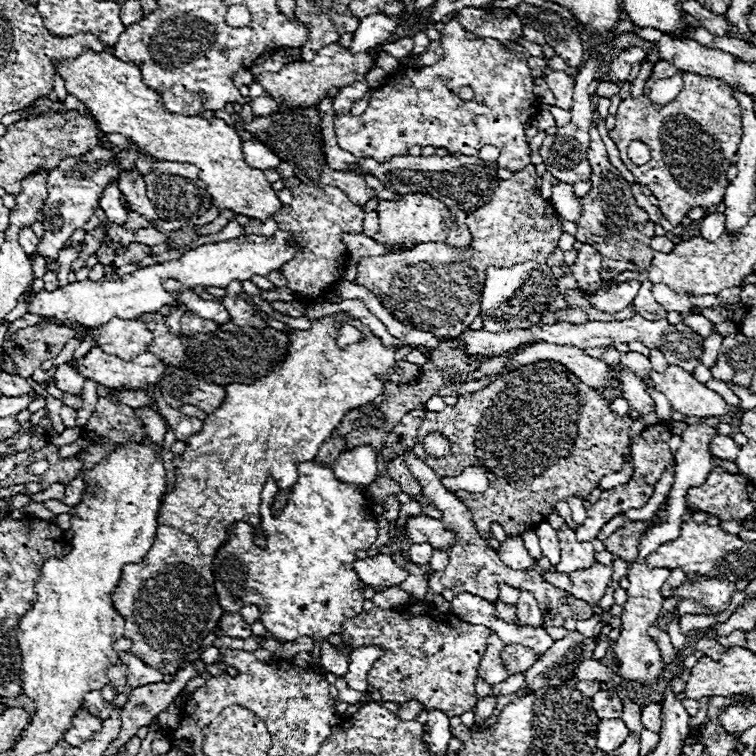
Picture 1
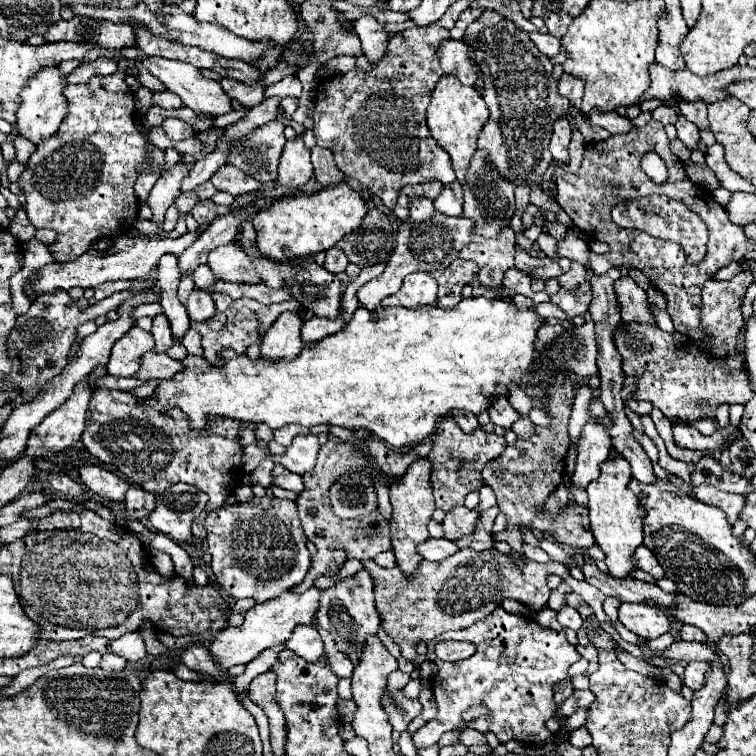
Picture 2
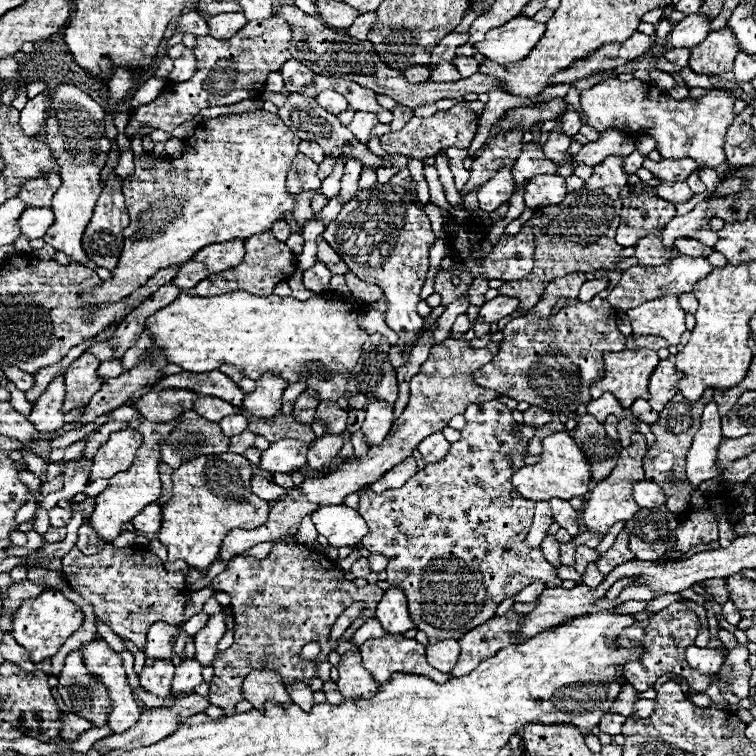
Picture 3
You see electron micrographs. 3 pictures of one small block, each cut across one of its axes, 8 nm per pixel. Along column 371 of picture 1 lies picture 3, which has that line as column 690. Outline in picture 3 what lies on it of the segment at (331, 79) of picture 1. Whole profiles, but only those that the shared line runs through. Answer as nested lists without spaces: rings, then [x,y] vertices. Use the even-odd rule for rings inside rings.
[[[728,28],[710,32],[704,42],[692,48],[688,66],[696,74],[718,74],[732,80],[732,60],[740,52],[738,44],[734,42],[732,32]]]

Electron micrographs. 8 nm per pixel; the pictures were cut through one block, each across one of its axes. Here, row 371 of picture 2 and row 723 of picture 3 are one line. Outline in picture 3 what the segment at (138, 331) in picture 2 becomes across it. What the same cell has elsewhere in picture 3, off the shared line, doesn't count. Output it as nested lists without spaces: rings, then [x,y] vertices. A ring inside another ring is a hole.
[[[104,640],[88,642],[86,646],[82,646],[82,652],[88,670],[92,674],[98,674],[100,682],[110,694],[112,708],[108,712],[108,726],[112,728],[112,732],[124,732],[138,724],[140,708],[134,700],[118,652],[114,652]]]

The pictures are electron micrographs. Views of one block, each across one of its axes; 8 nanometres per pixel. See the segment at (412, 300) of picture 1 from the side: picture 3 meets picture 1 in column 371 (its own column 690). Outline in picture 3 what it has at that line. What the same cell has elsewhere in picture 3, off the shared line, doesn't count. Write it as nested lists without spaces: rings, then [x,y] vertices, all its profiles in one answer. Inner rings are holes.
[[[684,254],[668,260],[662,266],[632,266],[622,272],[622,278],[616,284],[616,288],[610,292],[608,302],[618,312],[626,312],[630,308],[640,306],[644,300],[654,300],[656,296],[666,296],[666,294],[680,296],[684,292],[692,292],[692,286],[700,278],[704,278],[704,274],[708,274],[710,270],[712,270],[712,266],[708,264],[706,258],[692,258],[692,256],[684,256]]]

